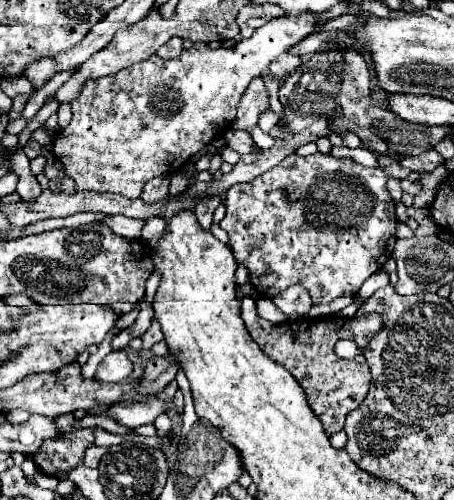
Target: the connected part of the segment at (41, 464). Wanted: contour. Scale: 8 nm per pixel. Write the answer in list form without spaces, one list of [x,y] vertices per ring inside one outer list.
[[[83,428],[71,434],[59,436],[59,440],[49,440],[35,454],[35,468],[43,476],[65,478],[65,474],[79,464],[83,464],[85,450],[95,444],[95,430]]]

